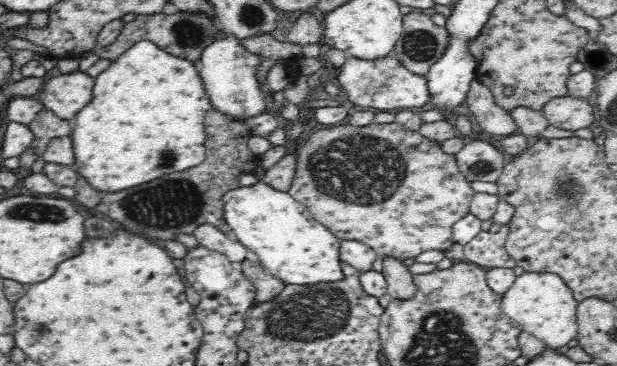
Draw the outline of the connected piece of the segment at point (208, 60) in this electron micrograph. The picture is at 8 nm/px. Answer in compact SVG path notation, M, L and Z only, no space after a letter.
M218 28L216 35L215 43L206 47L202 51L200 61L195 62L213 109L238 122L247 121L246 119L252 116L266 112L266 95L262 92L261 84L256 77L259 57L244 48L240 40L236 40L232 35L226 35L223 29Z

